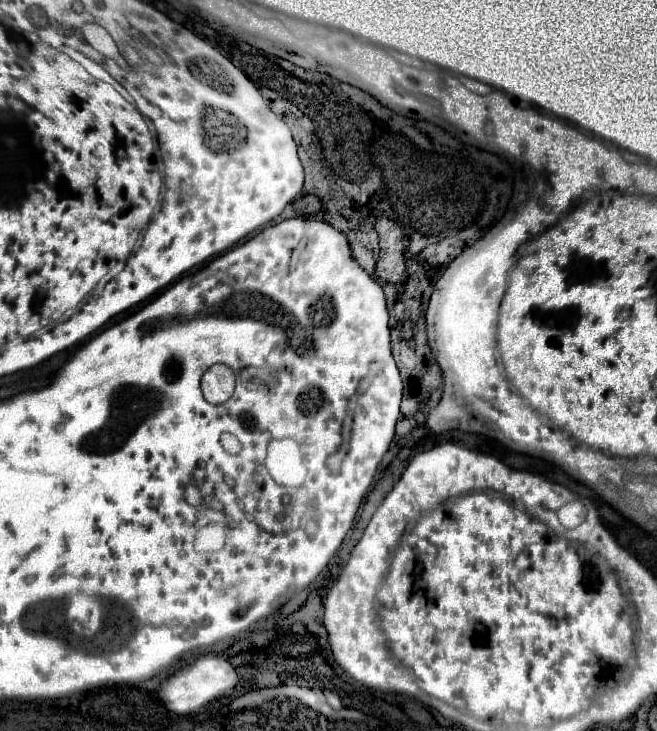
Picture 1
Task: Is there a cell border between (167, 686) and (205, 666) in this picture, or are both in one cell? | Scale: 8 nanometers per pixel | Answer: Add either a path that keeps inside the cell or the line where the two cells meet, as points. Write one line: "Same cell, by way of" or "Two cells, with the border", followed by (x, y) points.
Same cell, by way of (186, 675)

